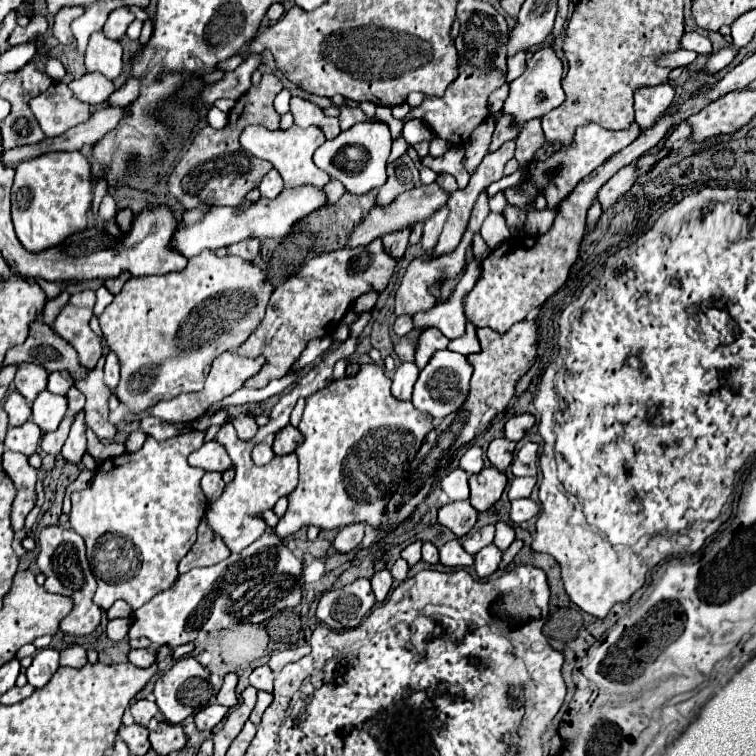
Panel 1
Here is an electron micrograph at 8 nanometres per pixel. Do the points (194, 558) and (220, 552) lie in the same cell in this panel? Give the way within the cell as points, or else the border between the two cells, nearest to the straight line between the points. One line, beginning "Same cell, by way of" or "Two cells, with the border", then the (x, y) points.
Same cell, by way of (206, 552)

